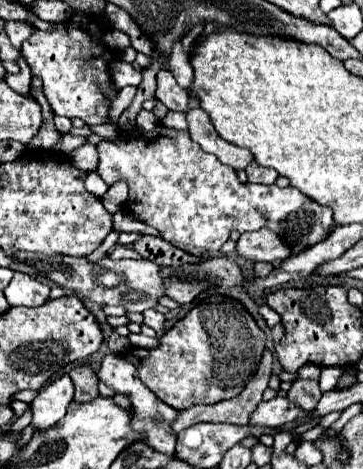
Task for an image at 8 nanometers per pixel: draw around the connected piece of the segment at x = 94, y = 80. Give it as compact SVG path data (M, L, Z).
M65 21L57 23L53 33L37 31L37 35L33 35L33 39L29 39L29 43L21 49L33 77L43 81L43 93L53 111L69 119L81 117L87 125L107 123L109 103L117 95L117 89L111 87L109 79L109 63L117 57L117 53L97 41L99 33L101 25L97 25L97 21L93 21L87 29Z

